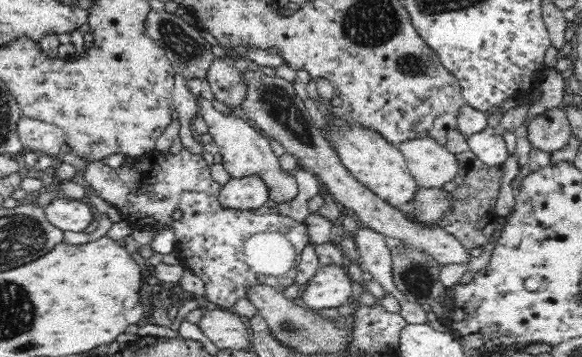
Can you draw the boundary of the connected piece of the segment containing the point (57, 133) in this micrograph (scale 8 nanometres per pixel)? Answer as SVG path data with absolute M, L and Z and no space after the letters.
M22 116L16 130L23 148L48 156L62 154L65 134L59 126Z

